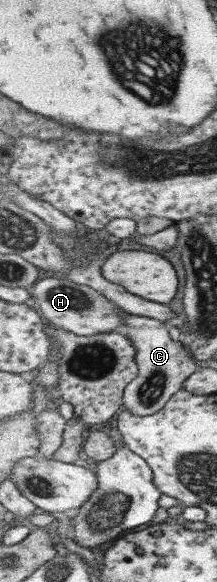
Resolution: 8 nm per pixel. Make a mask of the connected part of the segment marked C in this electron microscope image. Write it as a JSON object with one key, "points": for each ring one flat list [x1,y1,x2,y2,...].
{"points":[[126,312,123,315,123,325,124,334,131,338,138,349,136,358,139,364,139,375,127,387,124,406,126,411,132,411,140,417,153,415,160,412,176,393,183,390,184,382,199,370,200,365,190,359,186,345,180,339,174,341,170,337,169,325,163,321]]}

